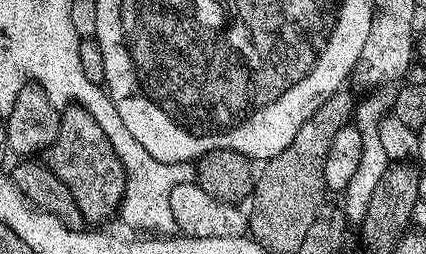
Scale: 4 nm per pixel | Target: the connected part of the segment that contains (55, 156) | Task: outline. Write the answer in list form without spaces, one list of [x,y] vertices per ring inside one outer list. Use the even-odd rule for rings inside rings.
[[[68,107],[59,122],[59,137],[45,149],[45,163],[53,174],[57,174],[57,178],[65,182],[65,186],[69,186],[69,194],[77,198],[77,206],[81,206],[81,214],[88,225],[102,225],[99,224],[102,220],[118,213],[127,188],[127,178],[119,155],[112,150],[107,135],[92,116],[78,107]],[[62,167],[72,168],[75,172],[68,174]]]

